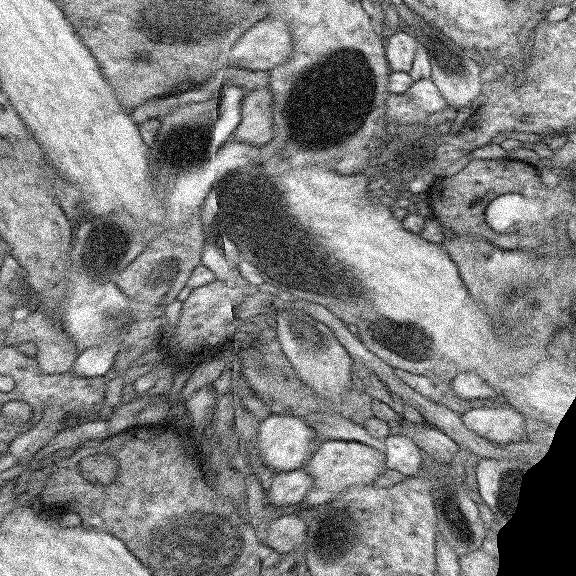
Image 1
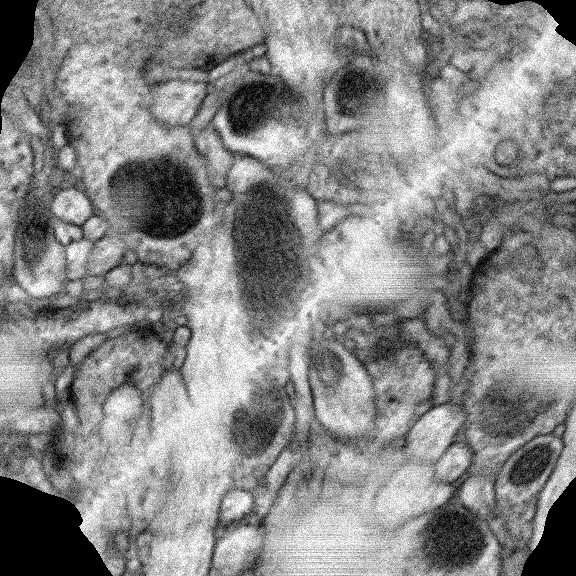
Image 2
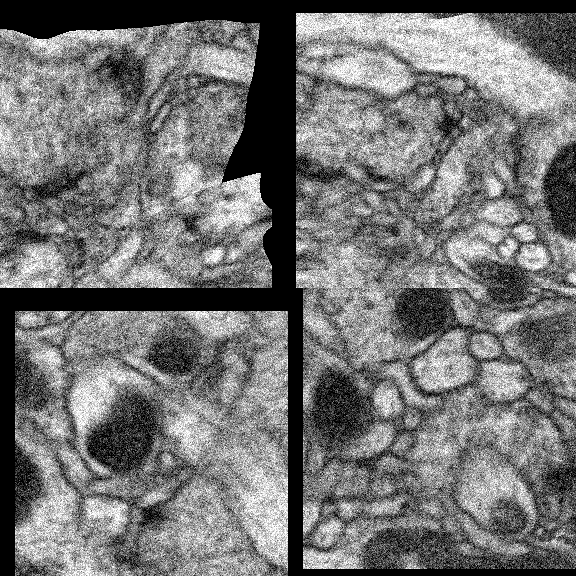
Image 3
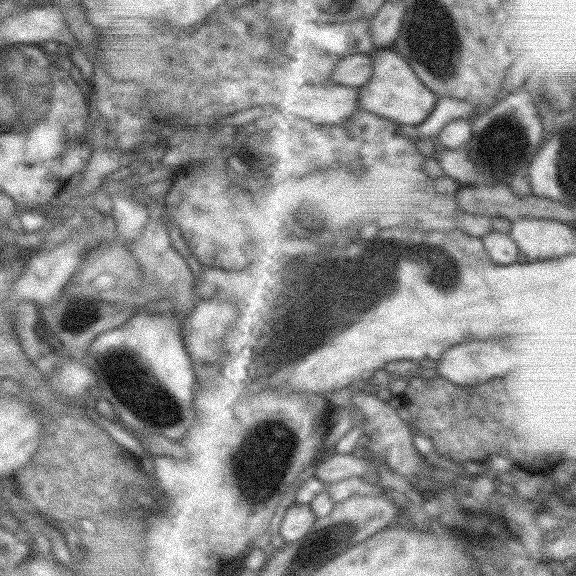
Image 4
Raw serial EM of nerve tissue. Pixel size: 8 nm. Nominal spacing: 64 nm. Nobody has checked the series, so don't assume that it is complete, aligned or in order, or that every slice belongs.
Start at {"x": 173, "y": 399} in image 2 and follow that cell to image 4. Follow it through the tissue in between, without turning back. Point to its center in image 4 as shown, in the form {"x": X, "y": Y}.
{"x": 470, "y": 363}

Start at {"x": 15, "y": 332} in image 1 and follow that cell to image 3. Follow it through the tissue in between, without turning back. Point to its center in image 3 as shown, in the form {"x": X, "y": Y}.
{"x": 166, "y": 250}

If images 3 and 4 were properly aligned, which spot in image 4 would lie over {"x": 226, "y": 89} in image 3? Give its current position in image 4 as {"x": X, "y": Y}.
{"x": 18, "y": 52}

